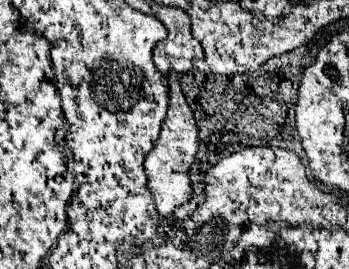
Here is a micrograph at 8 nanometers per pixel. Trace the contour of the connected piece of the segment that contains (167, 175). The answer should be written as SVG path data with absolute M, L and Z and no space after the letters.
M168 74L168 86L170 86L170 102L168 102L168 112L166 112L166 118L164 118L164 124L162 124L162 132L160 132L160 138L158 138L156 146L148 152L148 156L144 160L148 190L154 198L156 212L160 216L172 214L174 208L178 208L180 204L190 200L192 186L190 186L190 178L186 176L186 172L194 164L194 156L196 156L196 150L198 150L196 120L194 120L194 114L192 114L186 98L182 94L182 88L180 88L180 82L178 82L176 74Z

